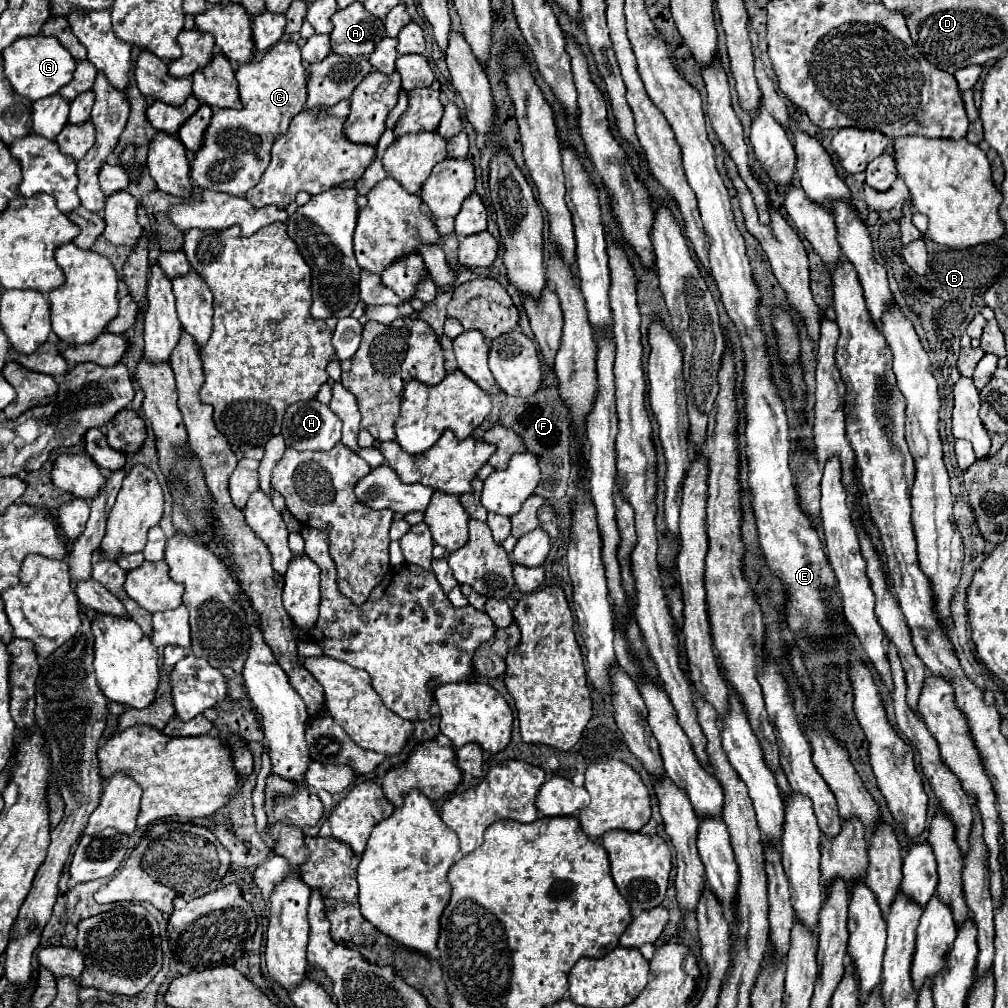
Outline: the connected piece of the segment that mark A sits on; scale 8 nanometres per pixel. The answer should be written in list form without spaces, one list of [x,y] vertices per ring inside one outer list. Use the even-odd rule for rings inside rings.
[[[352,3],[332,15],[334,31],[330,33],[332,51],[340,55],[364,55],[374,51],[374,45],[384,37],[384,23],[368,13],[362,3]]]

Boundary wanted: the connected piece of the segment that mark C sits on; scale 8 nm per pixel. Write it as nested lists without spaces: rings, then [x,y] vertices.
[[[278,41],[260,61],[242,63],[236,79],[244,107],[214,111],[202,145],[194,151],[190,177],[200,189],[244,197],[268,169],[270,147],[276,137],[288,129],[290,121],[306,105],[306,69],[302,67],[300,47],[294,41]]]

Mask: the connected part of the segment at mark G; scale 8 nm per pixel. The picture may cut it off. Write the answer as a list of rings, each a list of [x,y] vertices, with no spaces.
[[[30,35],[16,39],[2,51],[2,57],[4,57],[4,73],[12,89],[30,101],[38,101],[42,97],[58,93],[60,87],[70,83],[76,65],[72,55],[68,55],[68,51],[60,45],[58,39],[44,35]]]

